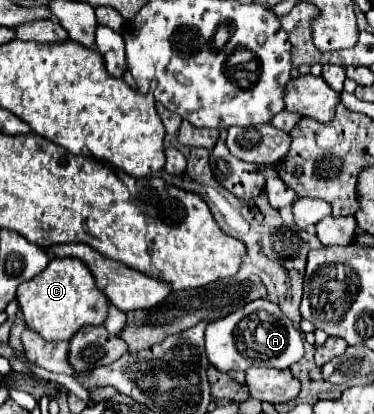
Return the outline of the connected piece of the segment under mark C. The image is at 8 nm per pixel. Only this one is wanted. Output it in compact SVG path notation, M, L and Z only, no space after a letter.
M72 257L52 259L38 277L18 287L16 299L28 329L36 331L46 341L70 341L80 327L102 325L108 315L106 295L102 295L102 291L94 285L90 269Z

